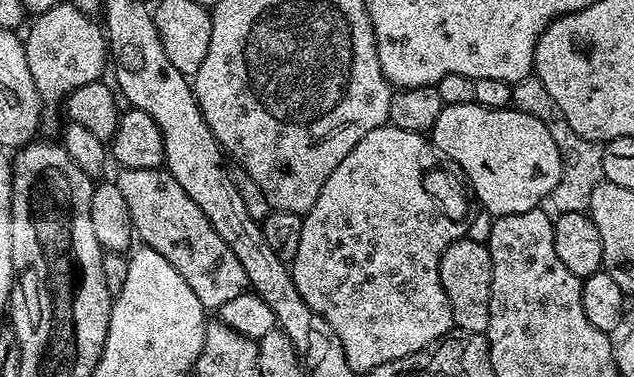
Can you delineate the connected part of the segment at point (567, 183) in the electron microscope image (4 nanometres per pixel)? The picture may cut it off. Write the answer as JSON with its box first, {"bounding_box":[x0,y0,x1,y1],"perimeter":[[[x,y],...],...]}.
{"bounding_box":[512,77,604,215],"perimeter":[[[536,77],[522,79],[519,83],[513,84],[512,107],[515,111],[523,111],[544,121],[548,133],[552,133],[552,141],[556,141],[556,149],[560,149],[562,172],[560,181],[556,181],[556,189],[552,189],[550,194],[549,206],[558,215],[589,212],[592,189],[596,189],[596,185],[600,185],[604,181],[602,177],[604,173],[603,144],[580,137],[580,133],[576,133],[576,129],[572,129],[572,125],[568,125],[564,113],[560,113],[560,105],[556,105],[556,101],[552,101],[548,89],[544,89],[544,85]]]}

